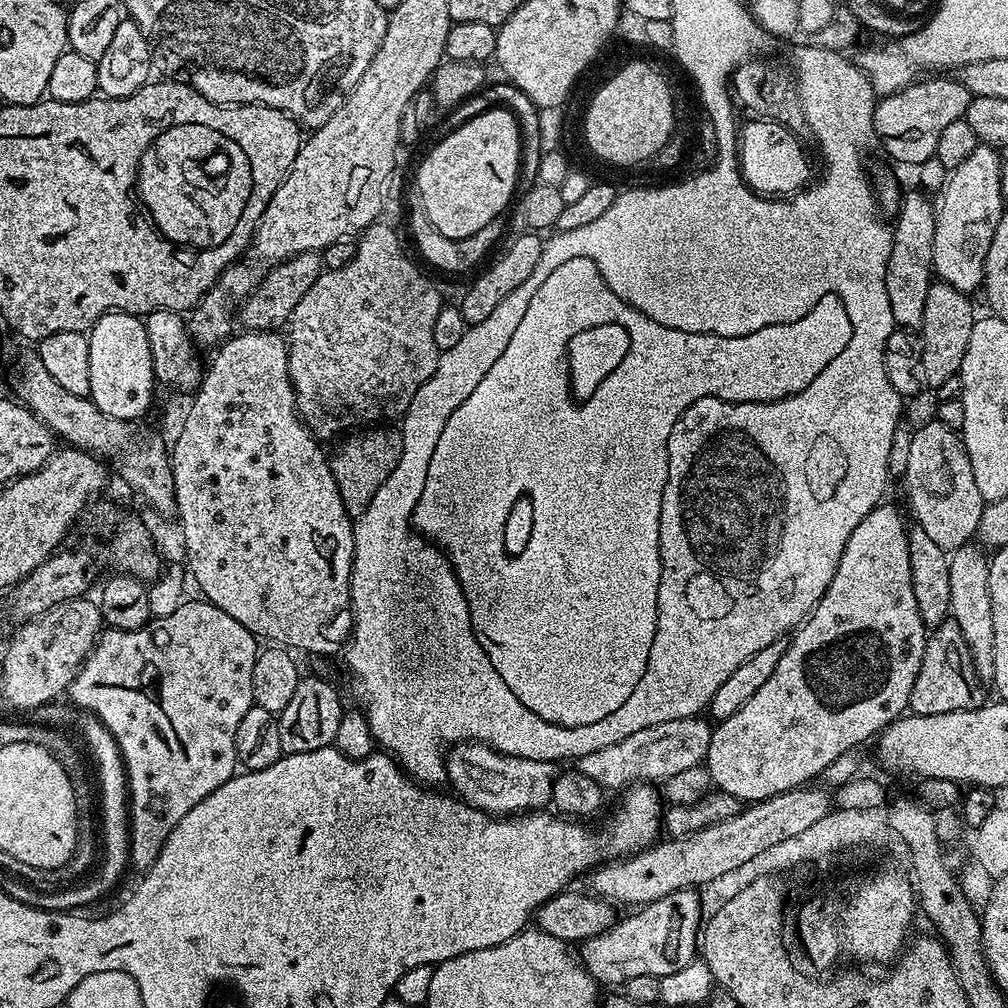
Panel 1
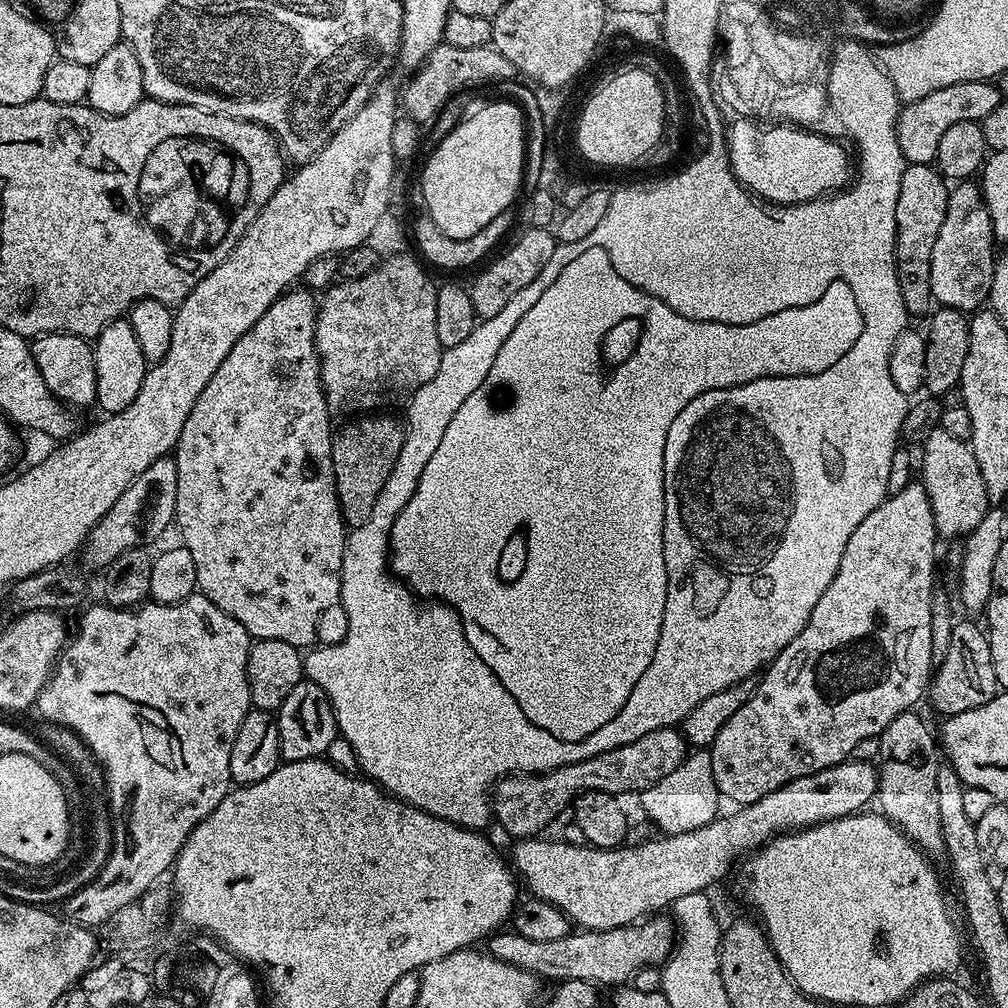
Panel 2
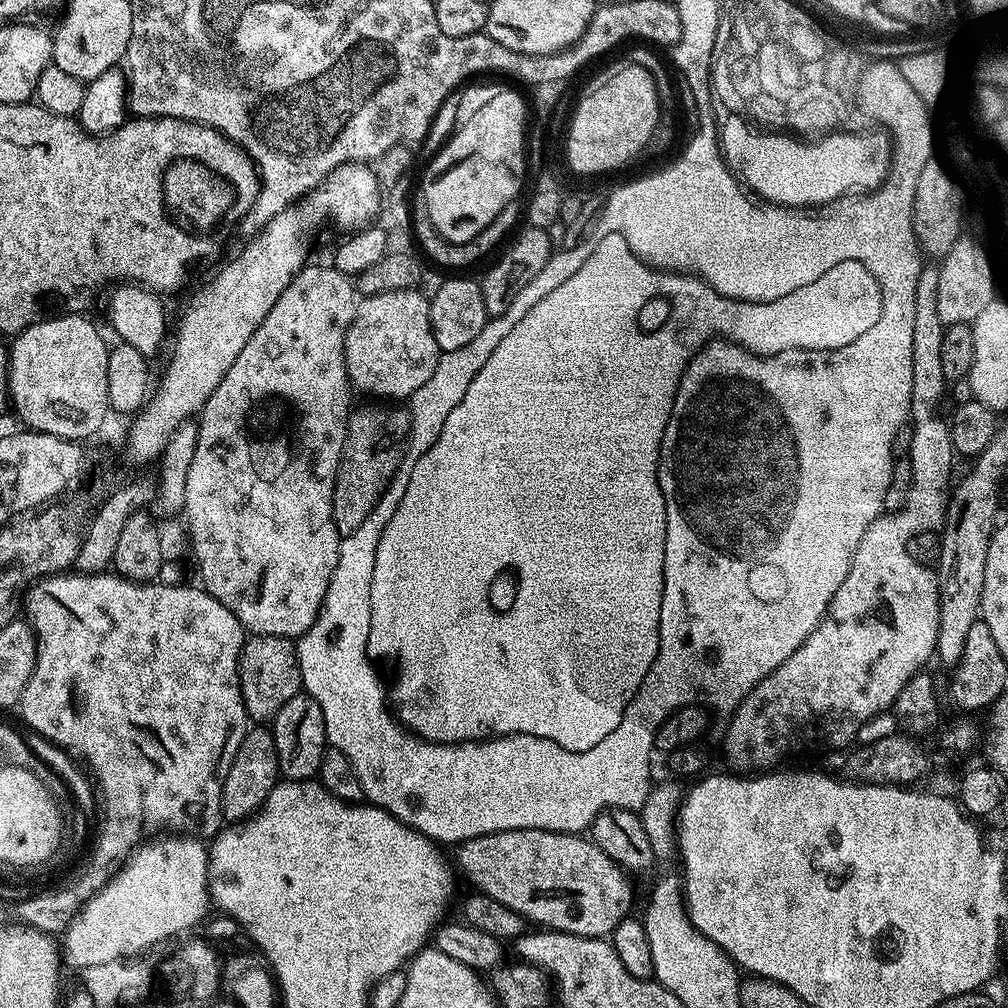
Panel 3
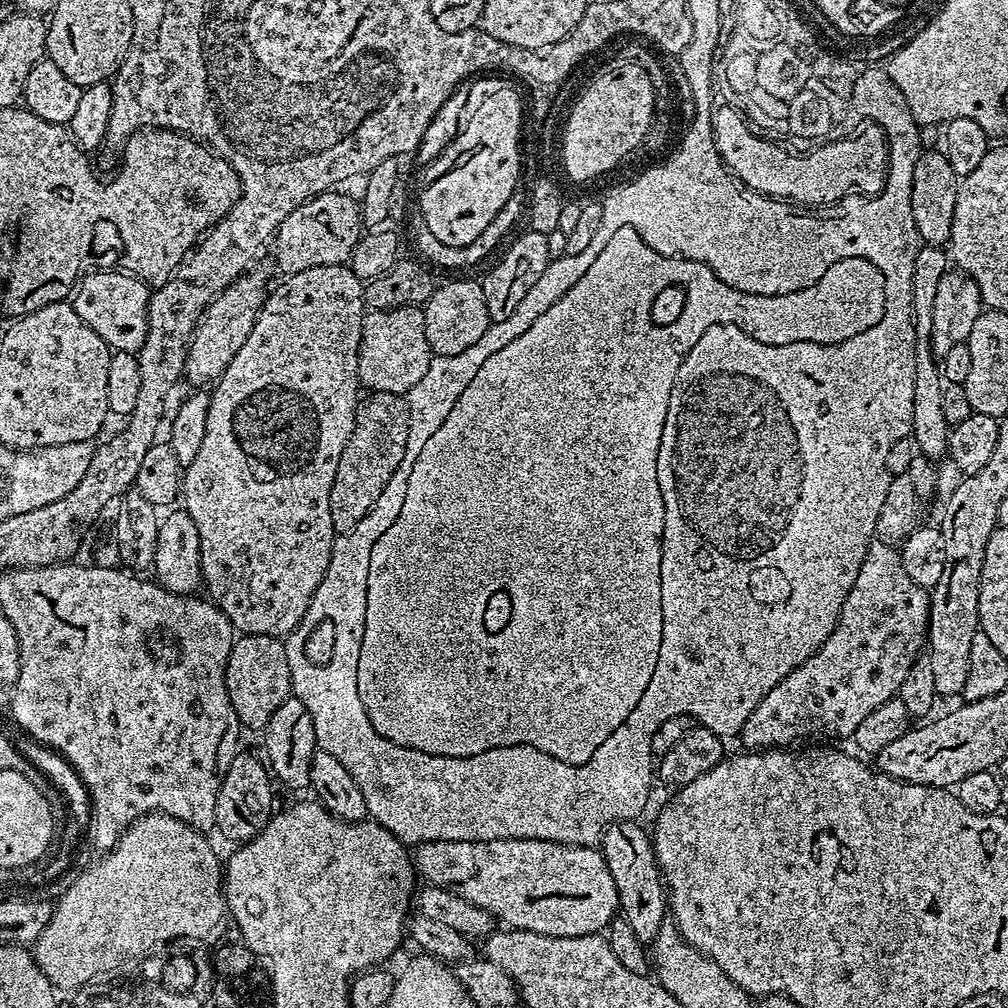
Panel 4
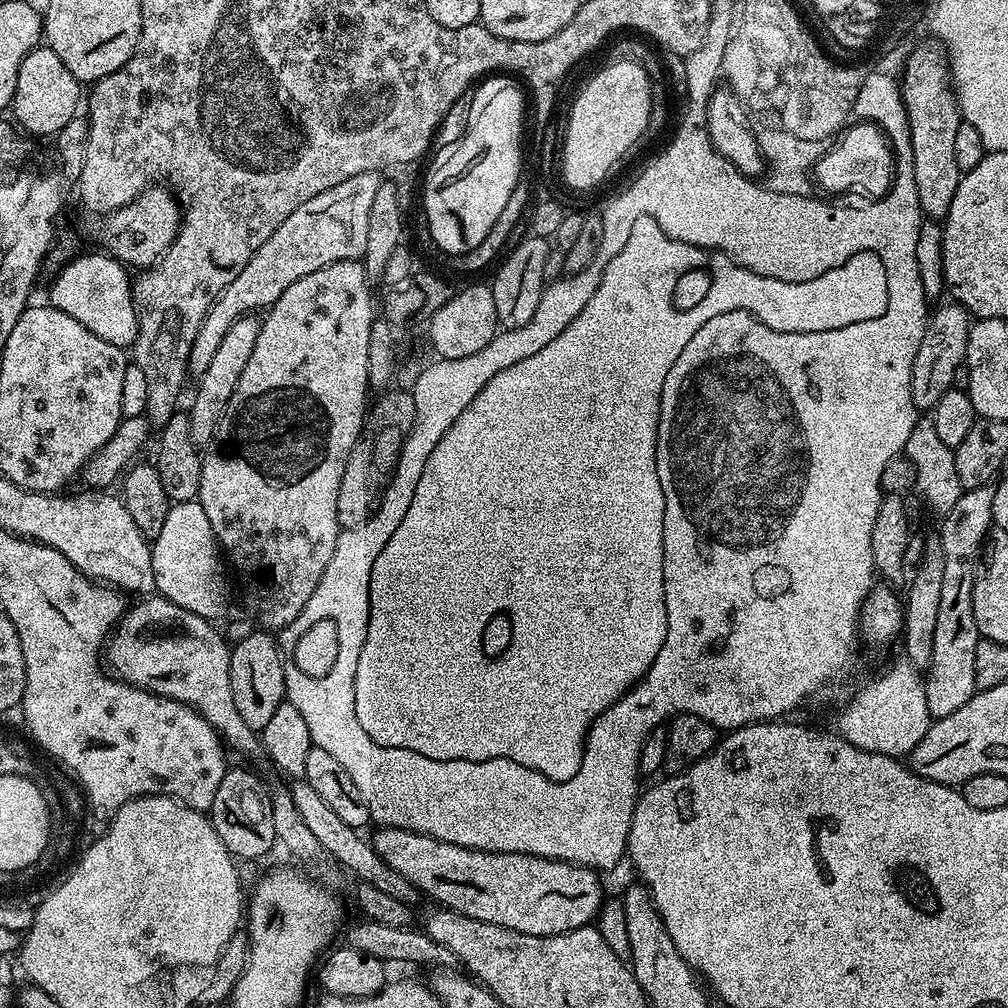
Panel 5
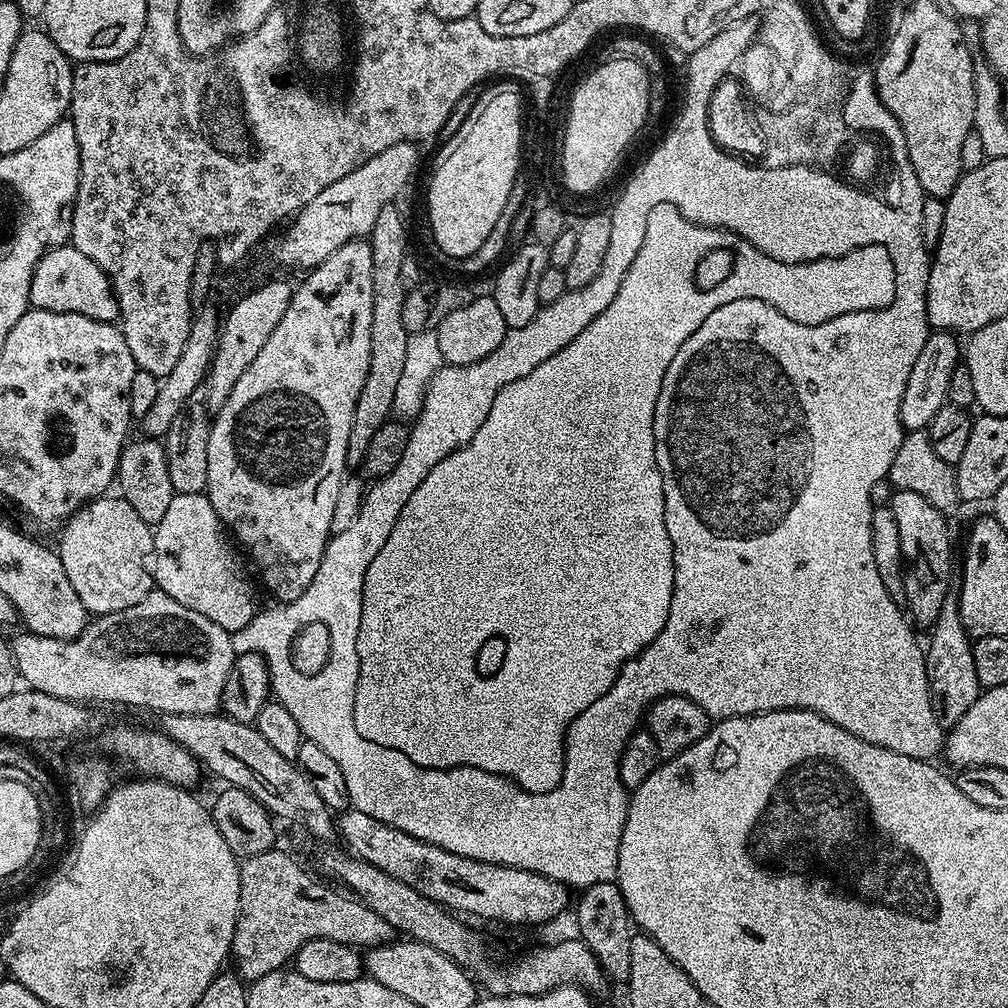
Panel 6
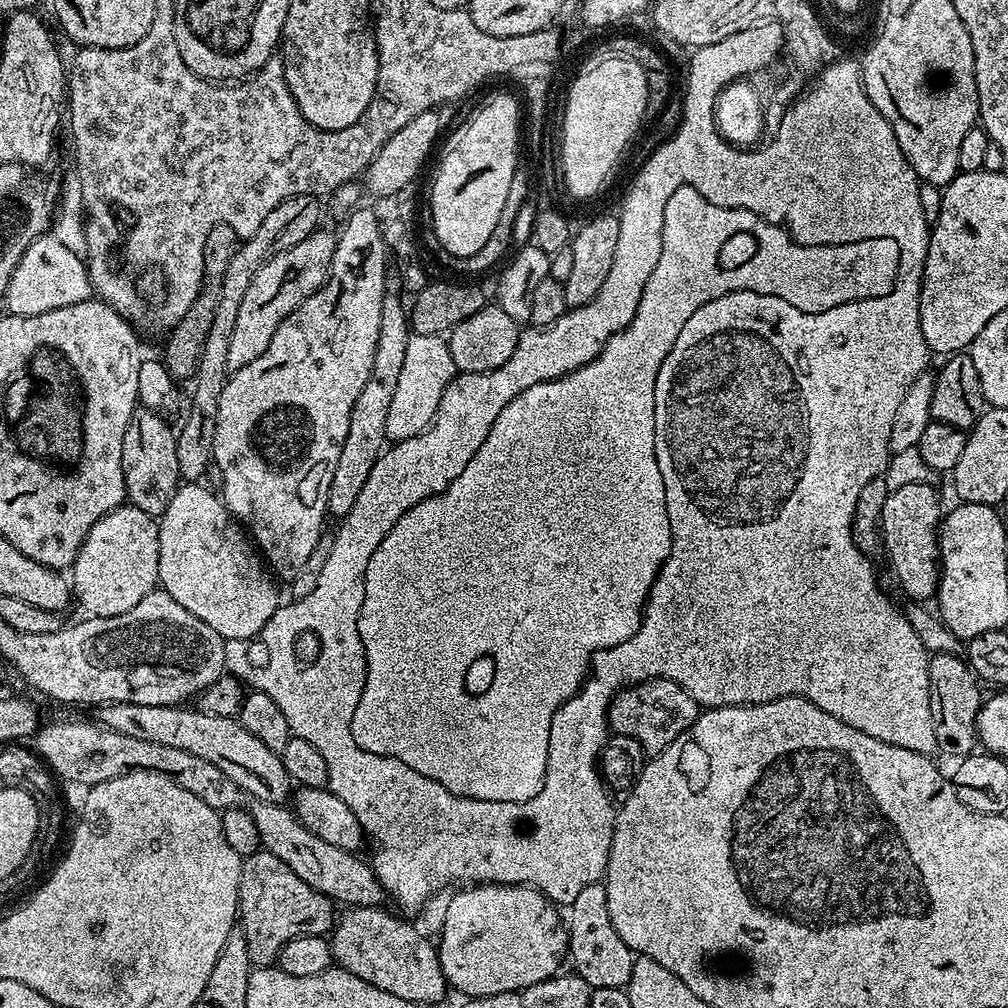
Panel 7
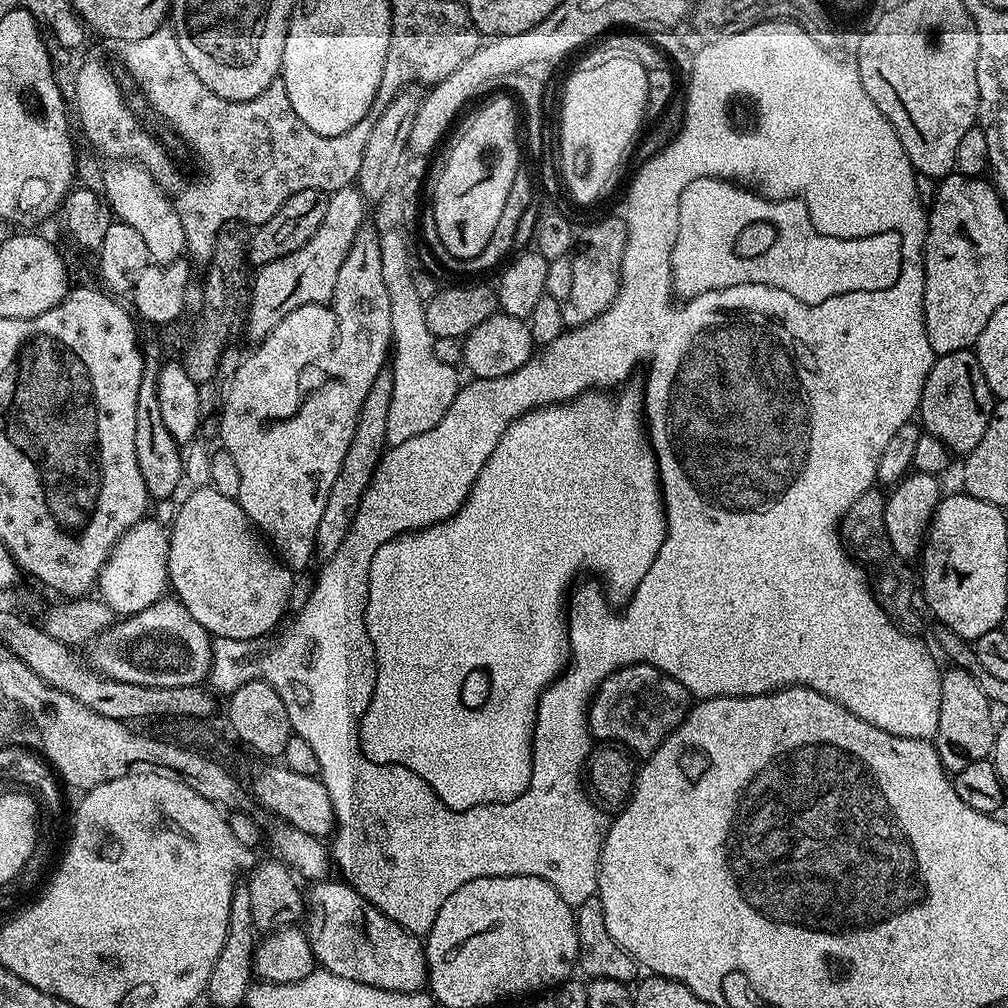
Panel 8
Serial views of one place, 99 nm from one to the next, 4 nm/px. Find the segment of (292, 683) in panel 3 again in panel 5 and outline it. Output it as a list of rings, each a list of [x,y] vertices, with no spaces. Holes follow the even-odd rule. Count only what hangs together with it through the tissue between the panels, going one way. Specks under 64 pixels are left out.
[[[268,630],[249,631],[241,640],[231,645],[230,690],[234,694],[234,706],[246,726],[263,730],[266,722],[274,715],[274,710],[285,703],[284,659],[280,657],[280,646],[277,637]]]

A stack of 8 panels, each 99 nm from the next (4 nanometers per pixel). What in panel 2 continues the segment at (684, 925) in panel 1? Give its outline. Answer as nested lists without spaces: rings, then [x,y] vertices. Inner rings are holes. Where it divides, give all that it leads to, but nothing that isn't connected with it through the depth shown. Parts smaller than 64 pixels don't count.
[[[654,916],[604,931],[576,930],[549,942],[534,942],[504,930],[488,938],[486,950],[500,961],[532,972],[541,979],[548,978],[550,982],[584,980],[598,986],[620,986],[627,983],[637,969],[661,965],[670,957],[676,943],[676,924],[671,917],[662,917]]]

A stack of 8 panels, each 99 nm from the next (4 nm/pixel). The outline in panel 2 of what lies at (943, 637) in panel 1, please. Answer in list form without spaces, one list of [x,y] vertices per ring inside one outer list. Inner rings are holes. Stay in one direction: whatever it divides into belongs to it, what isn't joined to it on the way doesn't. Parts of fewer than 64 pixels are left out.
[[[960,619],[953,623],[950,650],[946,650],[946,658],[942,663],[935,665],[926,693],[927,699],[932,699],[933,706],[941,712],[941,717],[947,718],[978,706],[986,706],[986,702],[996,697],[998,685],[994,678],[994,662],[989,654],[988,634],[981,625],[979,628],[972,620]]]

